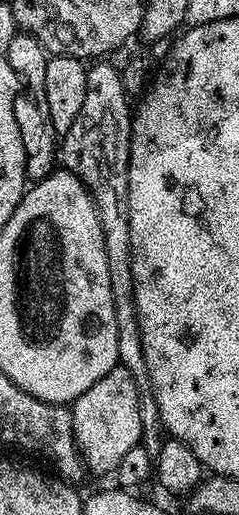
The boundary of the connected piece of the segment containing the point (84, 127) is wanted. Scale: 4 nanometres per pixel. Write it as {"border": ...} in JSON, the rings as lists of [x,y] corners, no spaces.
{"border":[[[98,60],[87,69],[86,87],[84,88],[84,104],[80,108],[80,113],[76,116],[76,120],[72,124],[72,128],[68,128],[66,134],[61,135],[62,154],[60,150],[60,162],[67,170],[71,170],[79,180],[86,185],[86,191],[92,196],[94,207],[98,213],[100,220],[100,228],[104,232],[104,256],[108,256],[108,280],[112,280],[112,300],[114,301],[114,311],[116,312],[116,352],[118,353],[118,365],[128,368],[128,372],[132,372],[132,380],[136,380],[136,388],[140,396],[140,424],[142,425],[141,445],[145,446],[148,453],[153,456],[160,452],[164,441],[164,431],[162,421],[160,420],[160,408],[156,404],[156,396],[152,388],[152,380],[148,376],[148,362],[144,360],[144,344],[140,336],[140,320],[136,316],[136,304],[134,303],[134,285],[132,284],[132,232],[128,228],[128,168],[130,167],[130,123],[132,121],[132,102],[126,93],[124,84],[122,83],[122,70],[114,67],[112,63],[106,62],[110,60]]]}

